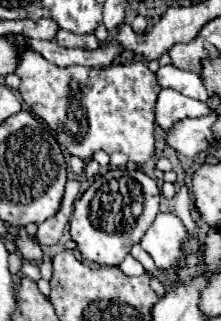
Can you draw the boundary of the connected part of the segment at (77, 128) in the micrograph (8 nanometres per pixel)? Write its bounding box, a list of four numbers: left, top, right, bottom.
[16,46,160,164]

